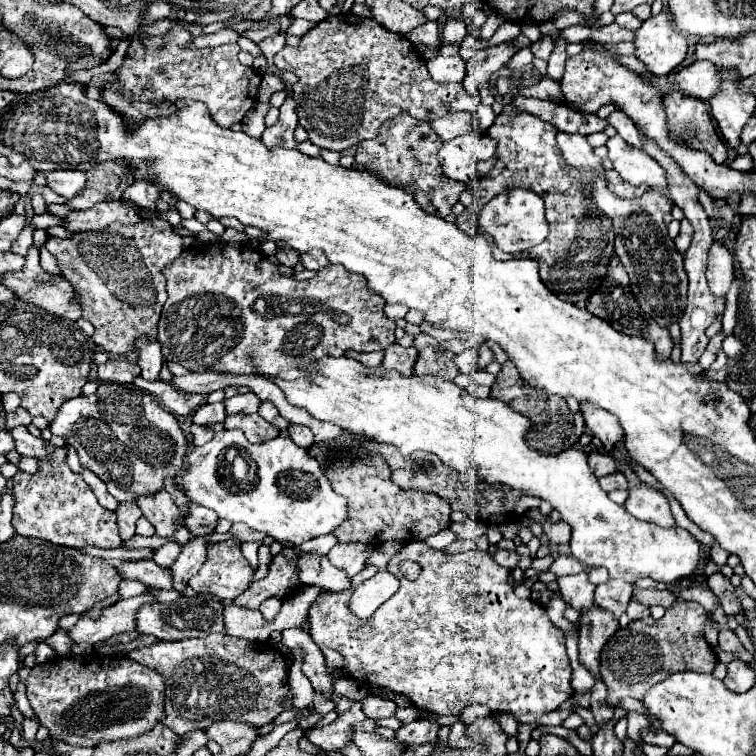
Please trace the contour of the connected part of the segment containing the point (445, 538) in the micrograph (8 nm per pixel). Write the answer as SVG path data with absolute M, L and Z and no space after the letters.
M446 528L426 538L425 542L428 546L441 550L452 542L454 542L455 540L456 535L449 528Z

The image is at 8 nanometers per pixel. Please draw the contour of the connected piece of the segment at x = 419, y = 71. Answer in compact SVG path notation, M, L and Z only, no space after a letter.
M336 14L318 22L312 30L308 30L298 46L282 48L274 62L280 70L296 74L298 82L292 88L292 98L296 100L298 124L308 132L310 142L326 148L326 150L346 150L360 140L374 138L376 130L388 120L394 118L400 110L408 110L414 118L424 122L432 122L448 112L466 110L470 114L476 112L480 102L478 96L472 96L464 90L462 84L438 84L426 70L426 60L416 50L416 46L406 40L402 34L394 34L384 30L372 18L356 16L356 14Z

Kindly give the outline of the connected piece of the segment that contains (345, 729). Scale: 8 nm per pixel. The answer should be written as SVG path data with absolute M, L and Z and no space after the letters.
M354 702L352 708L348 712L344 712L336 722L322 726L322 728L312 728L306 732L306 738L322 748L322 750L340 750L346 742L352 740L352 732L354 732L354 724L362 722L366 716L362 712L362 702Z

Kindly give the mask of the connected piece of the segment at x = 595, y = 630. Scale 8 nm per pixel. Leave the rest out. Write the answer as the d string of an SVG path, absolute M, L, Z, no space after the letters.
M592 606L588 614L580 618L580 642L578 642L578 660L590 670L594 678L600 678L600 652L604 644L616 634L618 620L612 618L606 610Z

